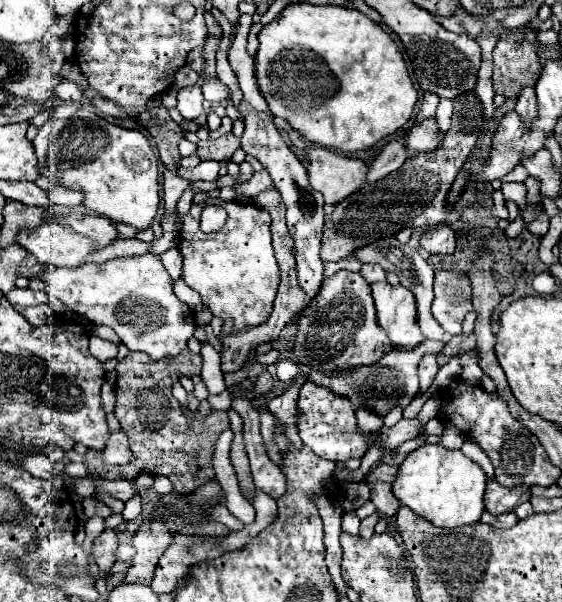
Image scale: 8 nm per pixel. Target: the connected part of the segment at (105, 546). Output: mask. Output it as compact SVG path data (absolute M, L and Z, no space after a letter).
M105 529L93 543L93 554L100 570L108 573L115 563L114 551L118 546L118 538L113 529Z

